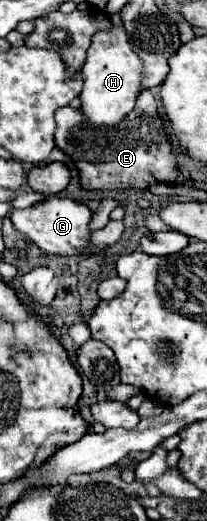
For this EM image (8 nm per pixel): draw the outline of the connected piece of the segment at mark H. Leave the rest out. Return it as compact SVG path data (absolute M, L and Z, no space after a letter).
M114 24L112 28L94 34L82 74L84 74L84 90L80 92L80 100L82 100L82 110L90 118L90 122L98 126L114 126L134 108L144 70L142 70L142 60L130 48L126 30L122 26Z

